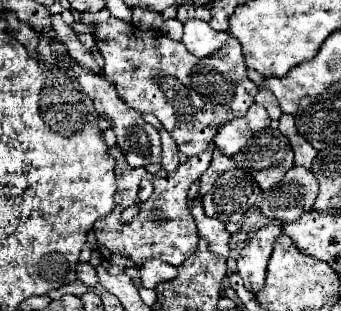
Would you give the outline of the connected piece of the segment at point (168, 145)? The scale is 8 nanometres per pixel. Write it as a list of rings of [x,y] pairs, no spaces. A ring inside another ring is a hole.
[[[160,130],[160,136],[162,136],[162,166],[166,168],[168,174],[172,174],[180,164],[178,162],[178,146],[166,130]]]

